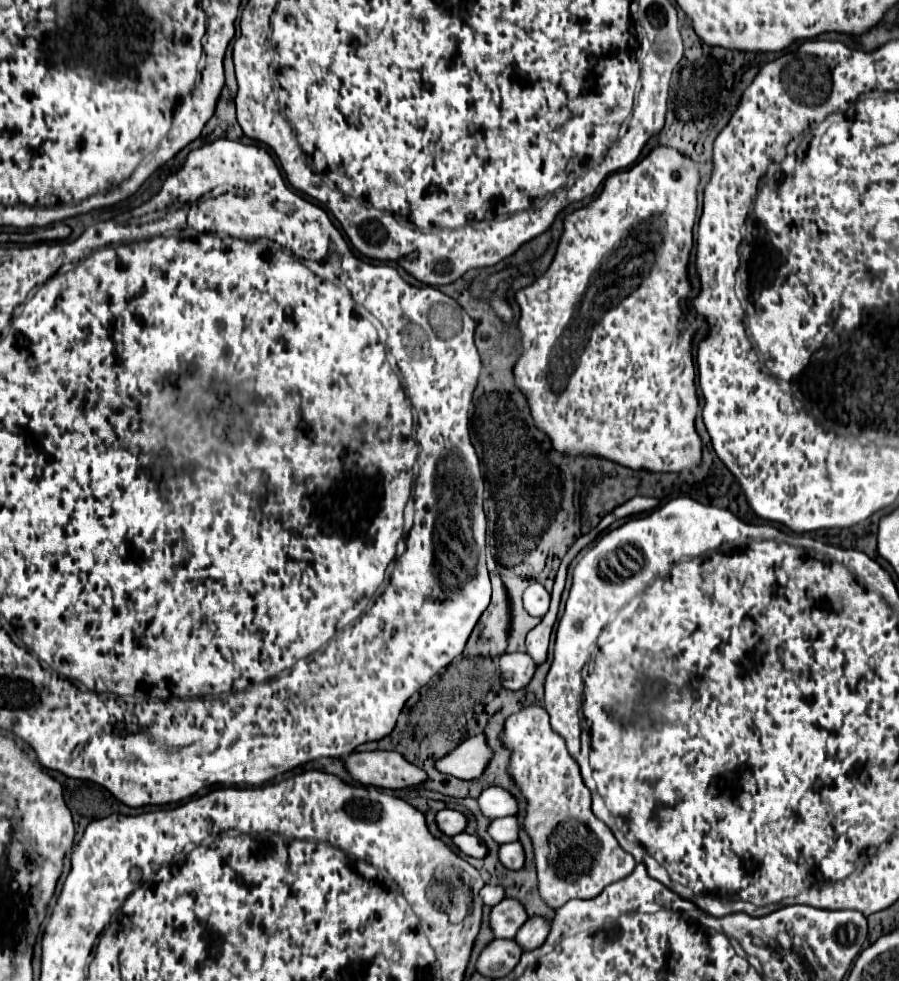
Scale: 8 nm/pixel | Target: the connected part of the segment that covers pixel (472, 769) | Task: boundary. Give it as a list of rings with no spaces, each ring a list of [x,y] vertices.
[[[484,735],[462,741],[450,753],[434,761],[434,769],[444,775],[454,775],[458,779],[478,777],[490,757],[490,747],[484,741]]]

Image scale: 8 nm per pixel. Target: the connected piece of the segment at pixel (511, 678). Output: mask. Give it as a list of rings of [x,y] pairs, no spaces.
[[[504,653],[498,659],[500,667],[500,681],[506,689],[522,689],[530,683],[536,663],[526,653]]]

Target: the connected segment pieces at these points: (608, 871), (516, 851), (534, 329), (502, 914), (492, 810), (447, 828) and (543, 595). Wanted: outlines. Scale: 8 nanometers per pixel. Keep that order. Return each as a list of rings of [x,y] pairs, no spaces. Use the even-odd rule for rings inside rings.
[[[528,705],[512,713],[504,721],[504,729],[498,735],[504,749],[510,751],[508,775],[520,793],[526,797],[526,815],[522,827],[534,847],[534,863],[538,873],[538,891],[542,901],[558,909],[570,899],[592,899],[602,893],[602,889],[626,875],[636,867],[636,861],[618,845],[612,831],[592,813],[590,809],[590,791],[582,783],[580,767],[566,749],[566,743],[556,735],[548,723],[548,713],[542,705]]]
[[[514,841],[514,843],[504,843],[504,845],[498,849],[498,859],[500,859],[500,863],[502,863],[506,869],[518,871],[518,869],[524,865],[522,845],[520,845],[518,841]]]
[[[656,147],[650,155],[646,155],[642,161],[634,163],[630,169],[626,171],[618,171],[614,175],[610,175],[606,179],[606,185],[604,185],[604,191],[588,205],[588,207],[582,207],[574,213],[570,213],[566,219],[564,219],[564,233],[560,237],[560,243],[558,243],[558,251],[554,255],[554,261],[552,265],[548,267],[548,271],[538,279],[534,281],[532,285],[520,289],[516,293],[516,301],[520,305],[520,331],[522,331],[522,357],[518,359],[516,367],[514,367],[514,375],[516,375],[516,385],[518,389],[526,395],[528,403],[530,403],[530,411],[532,411],[532,417],[536,421],[536,427],[542,429],[550,439],[552,439],[552,445],[560,451],[560,453],[566,453],[566,455],[600,455],[600,457],[606,457],[614,463],[620,463],[620,465],[626,465],[630,469],[648,469],[648,471],[682,471],[682,469],[690,469],[694,465],[700,463],[700,437],[694,429],[694,417],[696,417],[696,411],[698,411],[698,401],[696,401],[696,387],[694,387],[694,363],[692,363],[692,333],[694,333],[694,327],[688,325],[692,323],[690,319],[686,319],[684,323],[684,317],[682,317],[682,303],[686,299],[686,295],[690,295],[690,283],[688,283],[688,257],[690,257],[690,251],[692,251],[692,227],[694,227],[694,219],[696,219],[696,189],[698,189],[698,181],[700,181],[700,171],[698,171],[698,165],[684,157],[682,153],[678,153],[676,149],[670,149],[670,147]],[[668,225],[670,225],[670,247],[666,245],[664,247],[664,241],[668,237]]]
[[[504,899],[490,911],[490,929],[496,939],[514,939],[514,933],[526,923],[528,915],[516,899]]]
[[[488,787],[486,791],[482,791],[482,795],[478,797],[478,805],[480,813],[488,819],[508,817],[518,811],[516,799],[502,787]]]
[[[442,809],[436,813],[436,825],[444,835],[452,837],[452,835],[458,835],[466,829],[466,817],[460,811]]]
[[[532,583],[526,591],[524,591],[524,609],[534,615],[534,617],[544,617],[544,613],[548,611],[550,605],[550,593],[540,585],[540,583]]]

